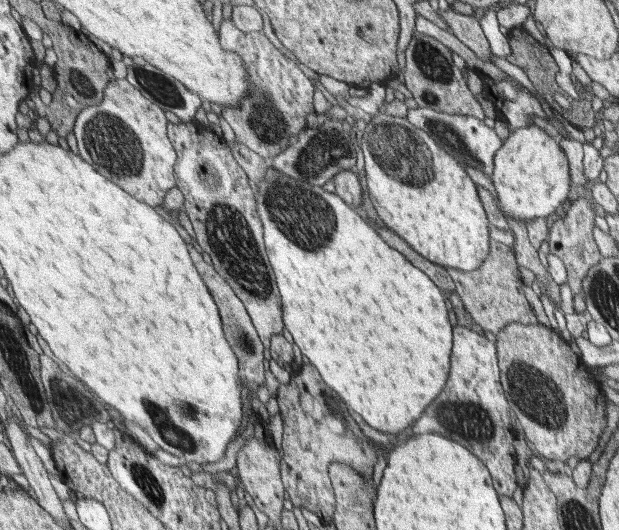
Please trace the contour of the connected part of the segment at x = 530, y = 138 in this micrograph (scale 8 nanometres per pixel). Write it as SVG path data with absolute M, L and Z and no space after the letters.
M535 124L510 131L509 138L497 153L496 173L493 176L503 216L523 222L533 218L549 220L571 190L567 157L557 140Z

